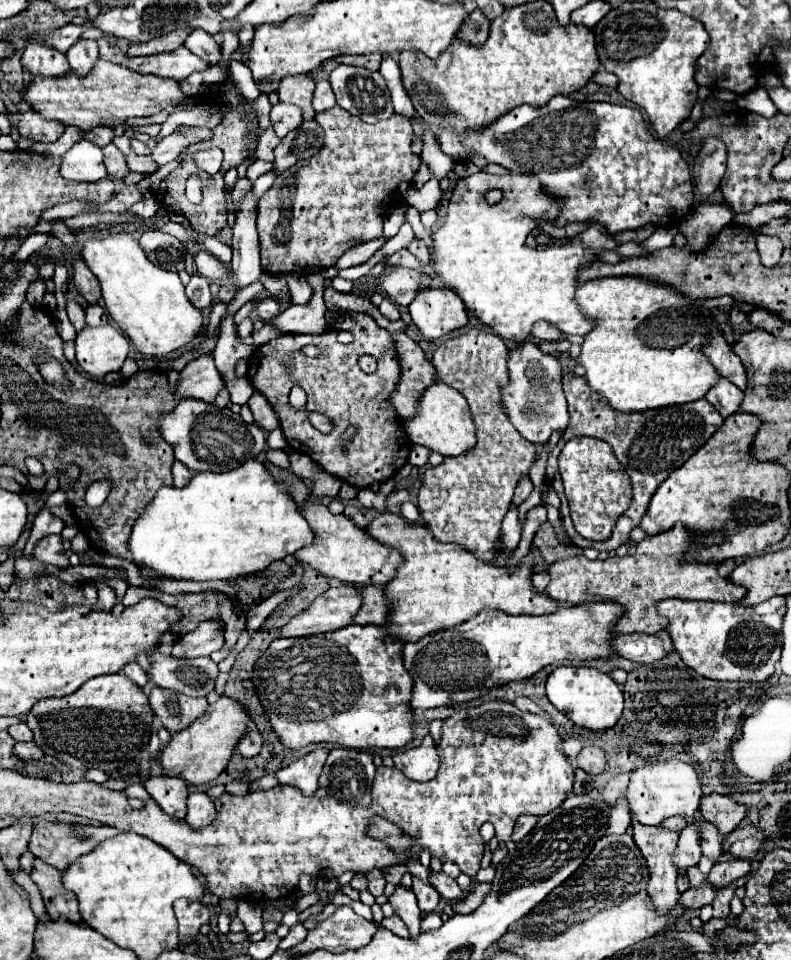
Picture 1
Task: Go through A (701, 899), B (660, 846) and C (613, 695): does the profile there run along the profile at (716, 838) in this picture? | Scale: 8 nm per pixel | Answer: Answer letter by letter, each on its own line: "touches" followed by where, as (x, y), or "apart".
A: apart
B: apart
C: apart

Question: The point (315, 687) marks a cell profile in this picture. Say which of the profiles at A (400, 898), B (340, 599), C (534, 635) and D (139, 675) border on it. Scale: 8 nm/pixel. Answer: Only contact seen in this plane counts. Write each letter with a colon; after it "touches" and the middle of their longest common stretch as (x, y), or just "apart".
A: apart
B: touches (315, 633)
C: touches (408, 675)
D: apart

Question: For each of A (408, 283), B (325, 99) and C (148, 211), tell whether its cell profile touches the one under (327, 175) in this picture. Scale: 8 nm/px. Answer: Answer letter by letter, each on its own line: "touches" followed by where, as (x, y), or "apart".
A: apart
B: touches (325, 110)
C: apart

